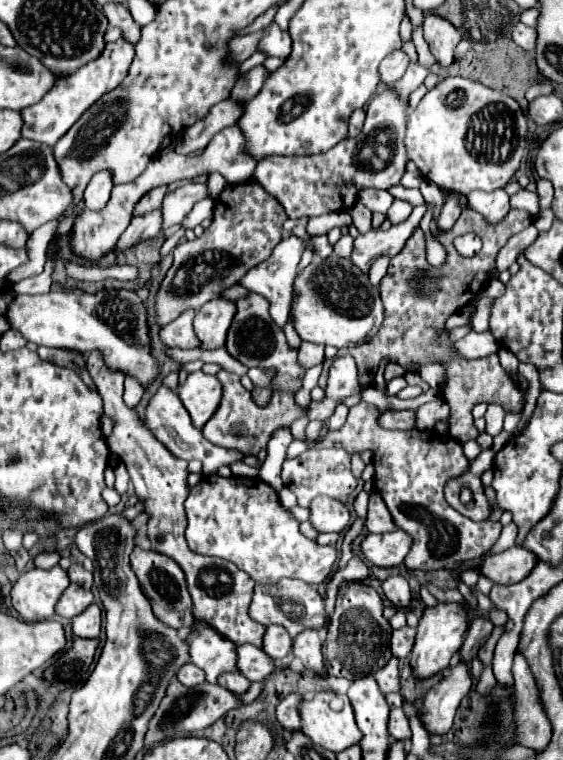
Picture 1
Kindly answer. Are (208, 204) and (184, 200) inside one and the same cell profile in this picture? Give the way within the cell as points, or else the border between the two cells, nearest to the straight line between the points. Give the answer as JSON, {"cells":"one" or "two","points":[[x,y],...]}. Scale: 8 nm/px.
{"cells":"two","points":[[182,224],[182,221],[186,218],[186,215],[190,213],[190,211],[194,208],[194,205],[198,203],[198,201],[209,198]]}

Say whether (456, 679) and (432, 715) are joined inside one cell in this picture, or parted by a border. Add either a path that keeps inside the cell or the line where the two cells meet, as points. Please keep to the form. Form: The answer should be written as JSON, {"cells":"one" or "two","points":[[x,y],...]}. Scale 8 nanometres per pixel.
{"cells":"one","points":[[436,700]]}

